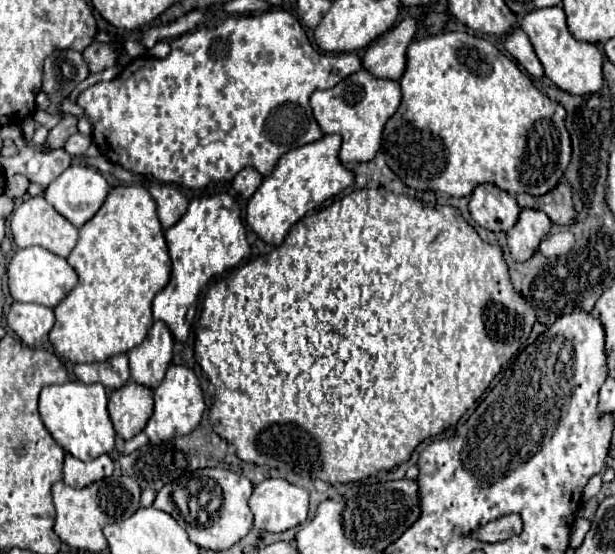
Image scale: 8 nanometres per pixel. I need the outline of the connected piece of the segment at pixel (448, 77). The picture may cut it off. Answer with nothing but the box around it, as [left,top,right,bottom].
[381,31,571,197]

